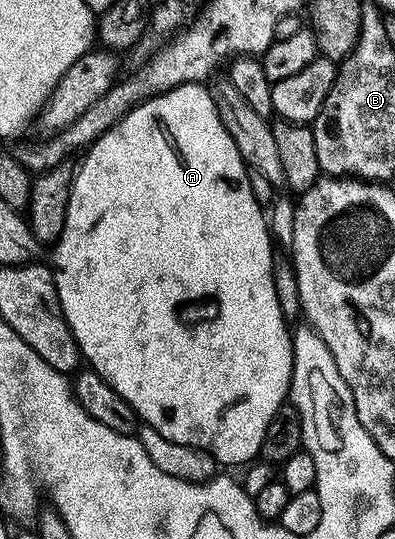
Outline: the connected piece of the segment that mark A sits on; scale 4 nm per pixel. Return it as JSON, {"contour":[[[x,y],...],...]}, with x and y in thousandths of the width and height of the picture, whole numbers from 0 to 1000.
{"contour":[[[461,156],[438,167],[428,167],[418,174],[392,178],[385,186],[367,186],[359,193],[347,193],[334,199],[327,212],[316,212],[316,219],[304,223],[276,239],[263,252],[248,252],[238,267],[218,276],[220,291],[210,297],[210,306],[197,306],[195,319],[205,330],[192,330],[180,347],[175,360],[175,382],[165,397],[165,419],[159,430],[149,436],[149,443],[134,455],[139,466],[139,490],[134,488],[134,503],[139,506],[139,529],[144,531],[144,545],[154,560],[154,575],[165,583],[165,590],[175,597],[175,605],[185,612],[185,620],[200,636],[200,651],[208,666],[241,688],[241,692],[261,701],[266,711],[294,725],[332,755],[349,777],[365,788],[397,798],[410,811],[435,816],[443,822],[458,822],[461,827],[506,831],[522,839],[527,848],[547,863],[554,861],[615,861],[643,855],[661,840],[661,820],[671,813],[671,798],[681,798],[681,783],[691,783],[696,770],[706,766],[709,757],[719,755],[722,744],[729,740],[737,725],[737,688],[742,686],[742,636],[739,618],[732,614],[729,596],[719,594],[711,583],[711,568],[701,560],[701,538],[691,531],[691,494],[696,492],[696,475],[686,468],[686,453],[691,455],[691,440],[681,421],[678,403],[661,388],[661,373],[646,365],[635,351],[635,340],[625,328],[630,317],[618,304],[610,286],[600,278],[600,263],[590,263],[590,256],[570,241],[570,234],[554,217],[554,206],[544,195],[544,186],[534,180],[534,163],[514,156]]]}

